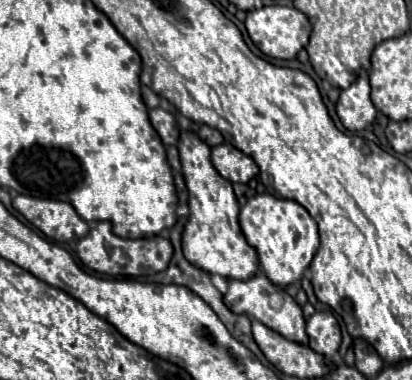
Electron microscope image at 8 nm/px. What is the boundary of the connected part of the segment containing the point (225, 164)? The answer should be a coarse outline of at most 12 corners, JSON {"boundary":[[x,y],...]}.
{"boundary":[[232,144],[212,148],[212,164],[230,182],[246,184],[256,162]]}

